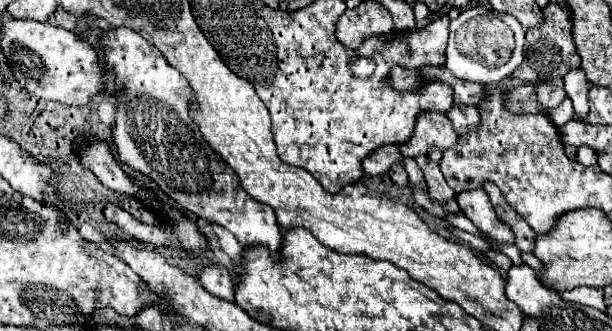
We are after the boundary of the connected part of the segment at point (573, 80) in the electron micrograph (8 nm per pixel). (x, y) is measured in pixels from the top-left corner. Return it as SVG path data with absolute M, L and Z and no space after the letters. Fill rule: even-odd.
M575 68L563 76L563 82L565 82L567 96L573 100L577 118L585 122L585 116L589 112L589 102L587 102L589 88L587 88L587 80L585 80L585 72L581 68Z

